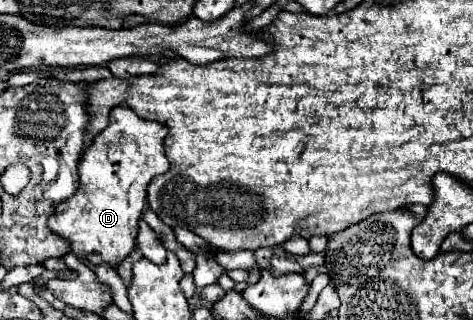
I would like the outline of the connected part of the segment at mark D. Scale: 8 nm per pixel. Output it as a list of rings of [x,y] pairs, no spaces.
[[[116,106],[110,112],[110,124],[106,126],[106,130],[102,130],[102,134],[94,138],[92,146],[88,146],[82,154],[78,164],[80,186],[72,198],[56,206],[56,212],[48,220],[48,228],[60,238],[64,238],[70,244],[70,252],[76,254],[80,260],[86,260],[88,266],[108,264],[116,268],[136,248],[138,220],[146,206],[146,188],[156,174],[168,170],[168,160],[162,150],[166,132],[166,126],[138,118],[128,106]]]

